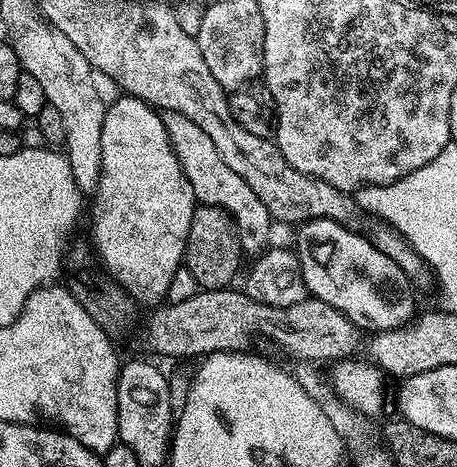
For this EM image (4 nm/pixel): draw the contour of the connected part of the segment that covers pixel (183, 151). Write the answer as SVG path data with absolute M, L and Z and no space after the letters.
M164 112L162 118L173 151L193 187L196 202L223 209L231 217L244 254L258 255L264 252L268 248L267 240L271 237L271 225L273 226L273 218L265 203L261 203L261 199L253 195L249 183L245 183L245 179L241 179L241 175L237 175L237 171L233 171L233 167L229 167L225 159L221 159L221 151L213 147L213 139L209 139L209 135L205 135L205 131L201 131L201 127L193 123L193 119L185 119L185 115L169 112Z

